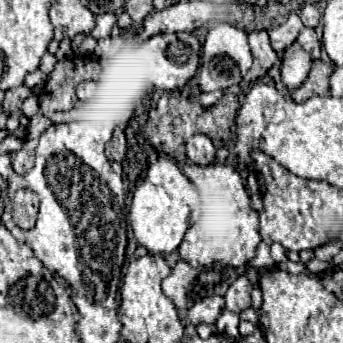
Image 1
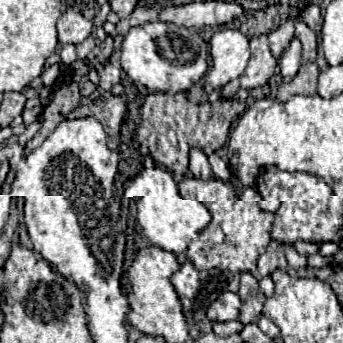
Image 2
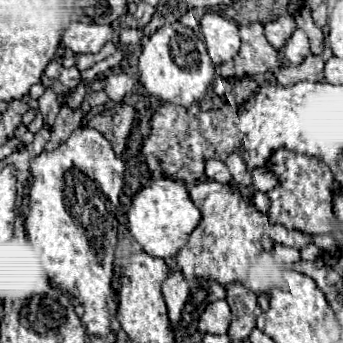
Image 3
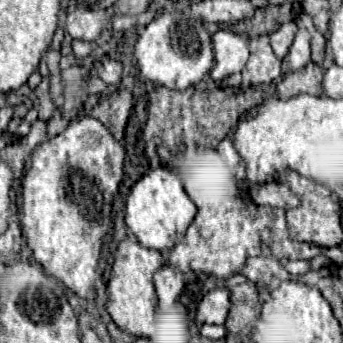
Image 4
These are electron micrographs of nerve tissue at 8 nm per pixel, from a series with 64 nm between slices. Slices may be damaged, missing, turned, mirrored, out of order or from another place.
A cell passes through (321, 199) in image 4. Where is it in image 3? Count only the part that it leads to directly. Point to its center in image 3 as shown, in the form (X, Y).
(304, 196)

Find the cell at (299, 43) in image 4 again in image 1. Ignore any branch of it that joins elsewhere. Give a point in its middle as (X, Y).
(296, 63)

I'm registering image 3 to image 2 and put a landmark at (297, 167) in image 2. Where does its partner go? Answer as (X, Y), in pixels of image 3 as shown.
(304, 149)

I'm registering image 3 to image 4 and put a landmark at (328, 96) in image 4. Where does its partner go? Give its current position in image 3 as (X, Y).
(327, 82)

